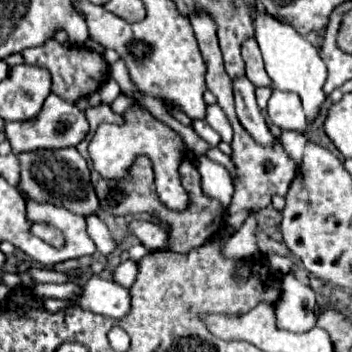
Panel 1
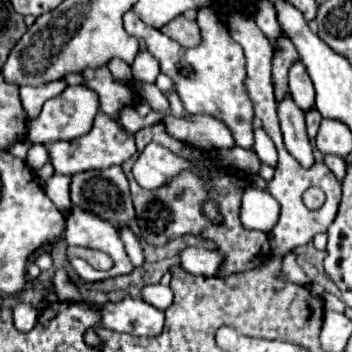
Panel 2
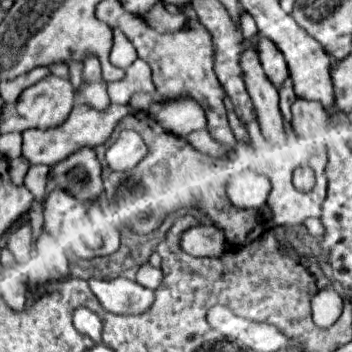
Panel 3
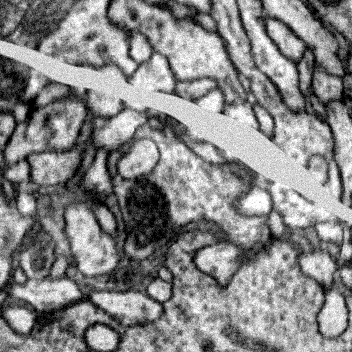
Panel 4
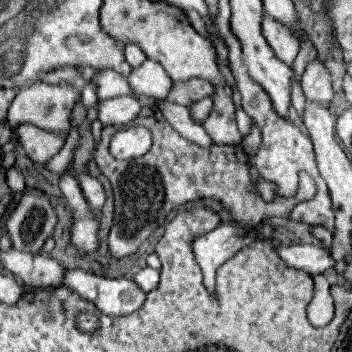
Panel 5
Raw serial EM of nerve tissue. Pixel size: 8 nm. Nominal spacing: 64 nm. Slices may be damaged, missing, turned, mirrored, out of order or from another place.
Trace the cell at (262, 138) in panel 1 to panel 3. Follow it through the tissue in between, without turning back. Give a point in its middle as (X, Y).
(266, 97)

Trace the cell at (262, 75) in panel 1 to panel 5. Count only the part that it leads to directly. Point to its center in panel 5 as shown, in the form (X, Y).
(286, 46)

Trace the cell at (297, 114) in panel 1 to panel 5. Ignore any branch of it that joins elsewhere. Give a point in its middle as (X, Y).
(317, 83)

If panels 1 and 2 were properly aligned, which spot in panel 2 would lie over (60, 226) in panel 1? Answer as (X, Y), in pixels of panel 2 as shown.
(101, 247)

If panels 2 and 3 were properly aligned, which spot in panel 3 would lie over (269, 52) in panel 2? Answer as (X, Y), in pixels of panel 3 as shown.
(243, 39)

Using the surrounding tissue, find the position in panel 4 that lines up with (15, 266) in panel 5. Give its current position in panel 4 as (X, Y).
(26, 293)

